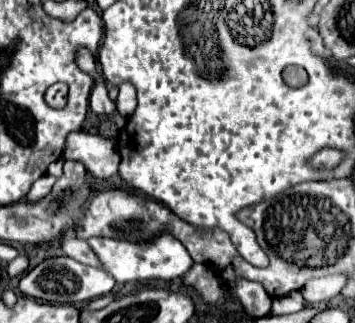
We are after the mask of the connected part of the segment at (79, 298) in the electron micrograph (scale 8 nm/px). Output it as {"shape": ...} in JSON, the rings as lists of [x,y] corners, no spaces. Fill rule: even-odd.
{"shape":[[[56,256],[40,262],[36,268],[26,272],[18,290],[22,292],[22,296],[30,296],[34,300],[42,300],[48,304],[82,304],[110,294],[114,286],[116,282],[106,270],[84,266],[68,256]]]}

